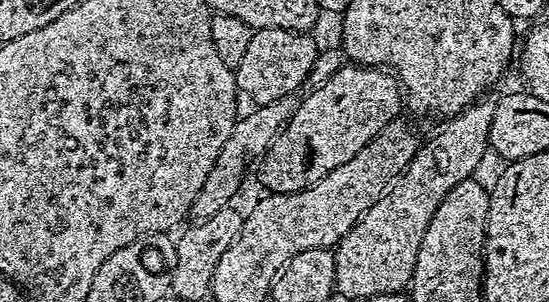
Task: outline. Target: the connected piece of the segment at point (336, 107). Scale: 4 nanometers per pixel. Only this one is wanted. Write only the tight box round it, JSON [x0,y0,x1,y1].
[261,65,404,195]

